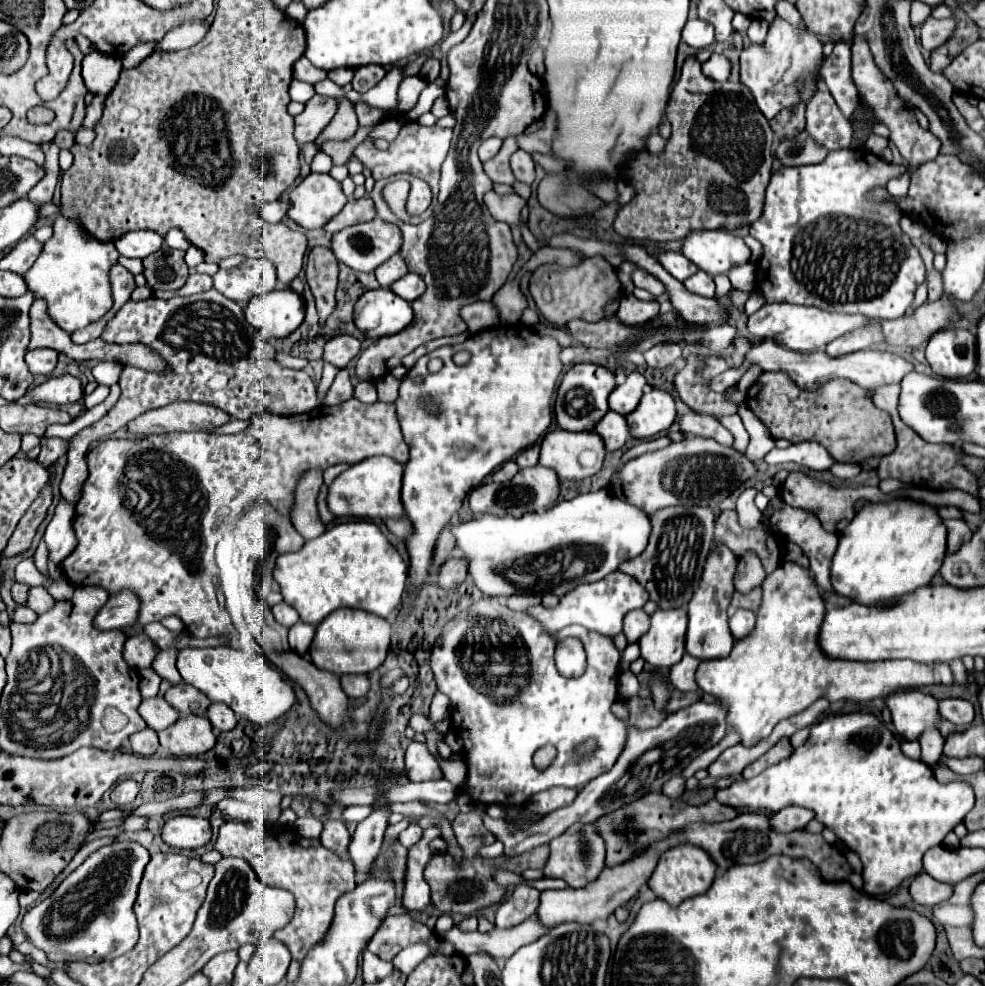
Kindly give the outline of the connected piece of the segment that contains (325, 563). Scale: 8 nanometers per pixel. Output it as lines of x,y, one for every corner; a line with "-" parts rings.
370,521
338,523
324,535
306,541
302,549
282,553
274,569
284,601
294,605
300,619
310,625
318,625
340,607
362,609
386,619
402,601
406,577
408,569
402,557

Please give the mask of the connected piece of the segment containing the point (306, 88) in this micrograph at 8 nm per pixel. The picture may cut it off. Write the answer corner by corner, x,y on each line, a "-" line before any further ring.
294,79
290,83
290,97
292,97
292,101
306,103
306,101
310,101
314,97
314,87
308,85
308,83
302,83
298,79

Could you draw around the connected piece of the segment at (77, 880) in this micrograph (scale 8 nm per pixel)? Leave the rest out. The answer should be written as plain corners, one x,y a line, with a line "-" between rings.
116,841
100,847
72,871
48,899
24,915
22,933
34,947
42,949
52,963
102,963
128,953
138,943
138,923
132,905
148,859
148,851
140,843

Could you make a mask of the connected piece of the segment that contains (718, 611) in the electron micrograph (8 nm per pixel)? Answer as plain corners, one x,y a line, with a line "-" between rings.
722,547
722,549
714,549
708,555
708,561
704,565
704,573
702,573
702,581
698,585
698,589
694,591
694,597
690,599
688,605
688,635
686,635
686,651
698,659
720,659
720,657
728,657
732,645
734,645
734,637
728,629
728,615
726,609
730,605
732,593
734,593
734,571
736,571
736,563
738,559
734,557
734,553
730,553
730,549

